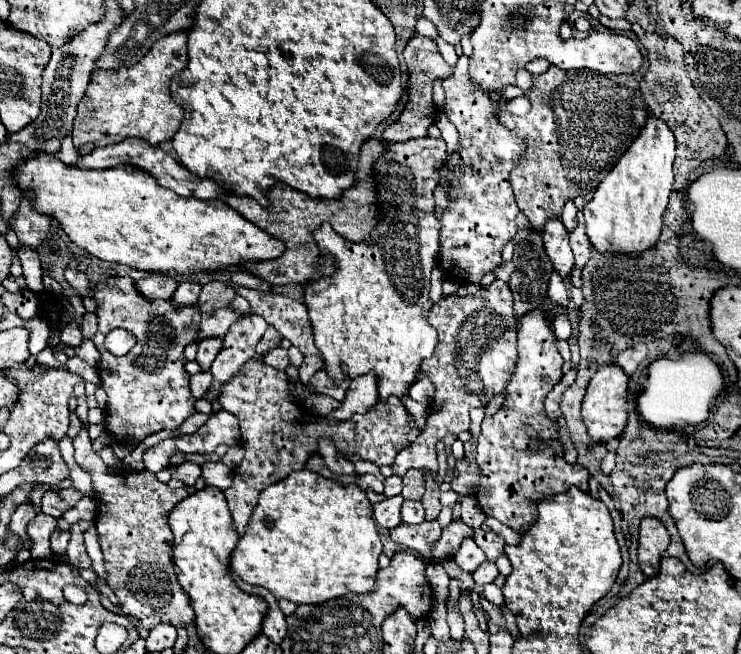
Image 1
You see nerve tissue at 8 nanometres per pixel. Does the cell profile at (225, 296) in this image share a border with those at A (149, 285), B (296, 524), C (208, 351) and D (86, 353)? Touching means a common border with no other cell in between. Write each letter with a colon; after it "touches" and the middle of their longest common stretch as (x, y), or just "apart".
A: apart
B: apart
C: apart
D: apart

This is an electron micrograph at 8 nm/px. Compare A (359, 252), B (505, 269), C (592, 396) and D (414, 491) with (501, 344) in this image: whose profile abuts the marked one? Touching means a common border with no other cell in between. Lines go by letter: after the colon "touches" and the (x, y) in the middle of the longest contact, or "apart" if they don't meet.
A: touches (436, 336)
B: touches (501, 280)
C: apart
D: touches (409, 469)

